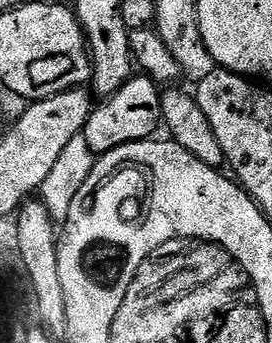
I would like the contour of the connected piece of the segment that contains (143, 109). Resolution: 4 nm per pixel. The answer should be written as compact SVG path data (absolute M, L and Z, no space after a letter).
M147 75L131 77L124 87L116 90L111 97L99 100L90 110L90 118L82 128L82 136L95 155L124 147L133 141L149 141L162 125L162 93L160 85Z

